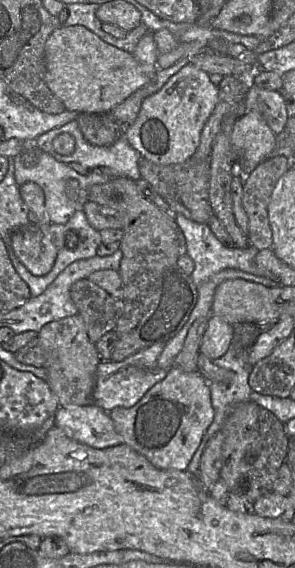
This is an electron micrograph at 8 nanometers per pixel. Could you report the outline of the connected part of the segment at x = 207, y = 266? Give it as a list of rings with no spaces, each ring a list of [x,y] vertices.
[[[180,213],[175,214],[174,221],[184,235],[186,254],[188,254],[194,262],[194,270],[190,276],[196,286],[199,286],[212,275],[225,269],[238,269],[240,271],[276,281],[276,277],[273,276],[270,271],[260,268],[255,264],[254,257],[259,250],[253,247],[253,245],[249,244],[248,247],[243,249],[237,247],[228,248],[214,236],[207,224],[197,223]]]

